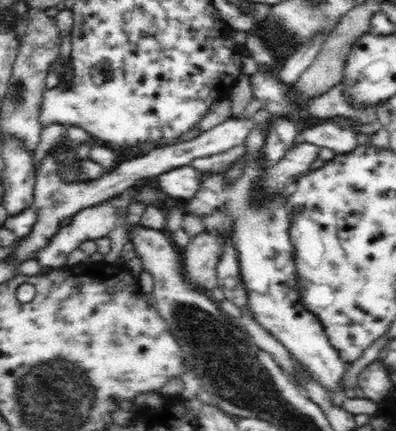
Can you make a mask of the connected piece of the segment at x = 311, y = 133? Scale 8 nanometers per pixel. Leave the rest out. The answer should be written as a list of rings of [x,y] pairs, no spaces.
[[[327,119],[327,122],[303,129],[296,138],[296,144],[311,143],[317,148],[333,150],[336,154],[347,154],[357,149],[356,136],[351,129]]]

